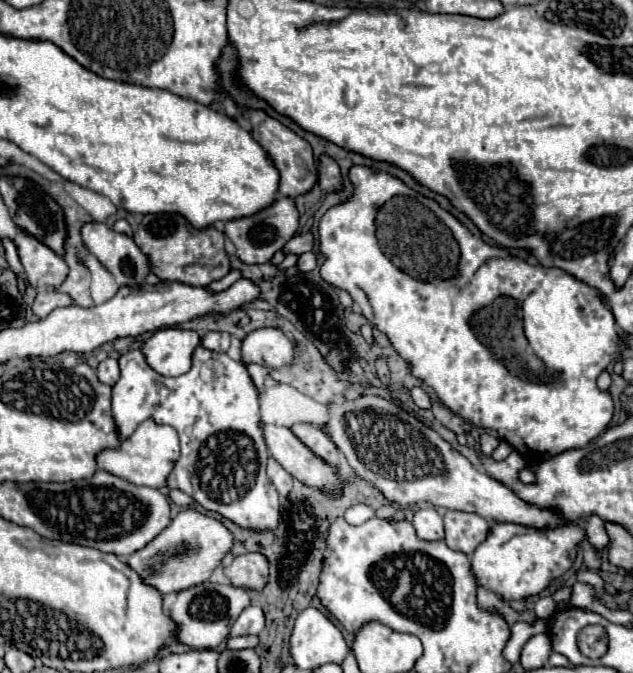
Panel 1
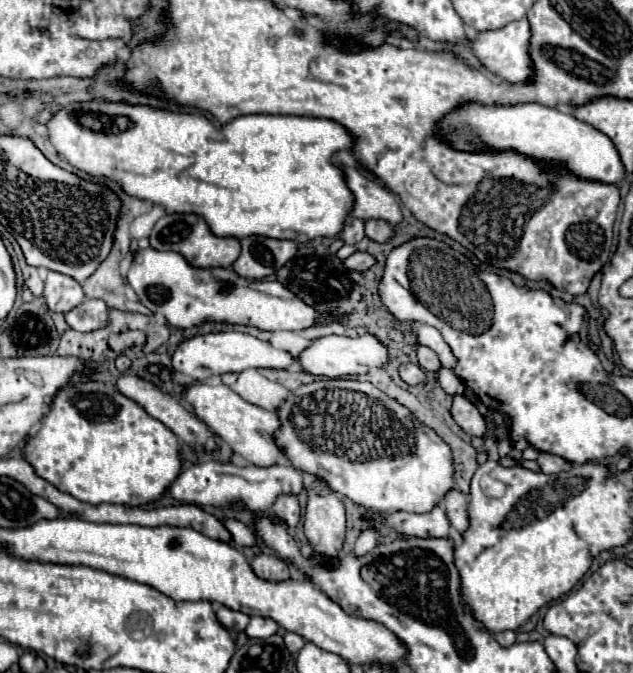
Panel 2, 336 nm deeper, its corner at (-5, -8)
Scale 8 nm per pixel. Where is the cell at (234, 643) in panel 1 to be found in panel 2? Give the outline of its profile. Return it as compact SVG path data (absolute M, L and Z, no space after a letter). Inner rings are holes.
M286 632L286 634L284 634L284 642L286 642L286 648L288 648L290 652L298 652L298 650L306 644L306 640L304 640L302 636L294 634L294 632Z

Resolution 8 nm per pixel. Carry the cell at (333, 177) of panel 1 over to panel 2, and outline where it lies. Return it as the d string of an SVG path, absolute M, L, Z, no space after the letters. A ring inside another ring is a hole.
M368 220L366 222L366 236L378 244L386 244L394 238L394 230L388 222L382 220Z

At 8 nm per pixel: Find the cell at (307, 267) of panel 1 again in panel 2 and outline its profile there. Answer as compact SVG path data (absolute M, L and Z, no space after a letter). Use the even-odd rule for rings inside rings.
M356 252L350 258L346 258L346 268L358 270L358 272L364 272L364 270L372 268L374 264L376 264L376 258L368 252Z

